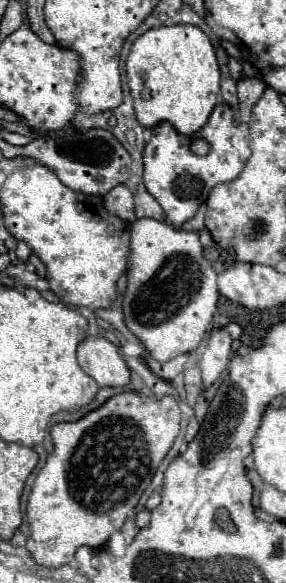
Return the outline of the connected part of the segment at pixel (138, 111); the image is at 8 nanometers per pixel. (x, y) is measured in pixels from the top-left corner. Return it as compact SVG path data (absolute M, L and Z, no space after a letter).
M192 24L160 26L142 34L130 48L126 78L136 120L144 128L170 122L182 136L194 136L220 102L220 68L208 36Z

